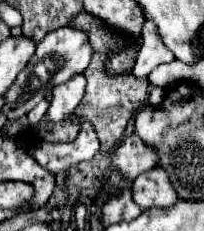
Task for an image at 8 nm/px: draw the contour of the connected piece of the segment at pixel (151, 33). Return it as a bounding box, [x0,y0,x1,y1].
[132,18,174,76]

